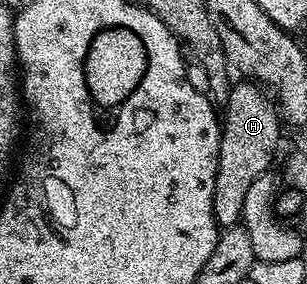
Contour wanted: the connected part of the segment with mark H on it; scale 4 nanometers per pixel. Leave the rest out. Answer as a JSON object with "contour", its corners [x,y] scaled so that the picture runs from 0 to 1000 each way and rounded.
{"contour":[[[811,282],[779,289],[749,306],[733,356],[739,380],[733,394],[726,387],[717,556],[707,563],[700,676],[691,683],[694,754],[726,803],[782,785],[808,658],[876,599],[922,454],[899,363],[850,327],[860,320],[834,292]]]}

